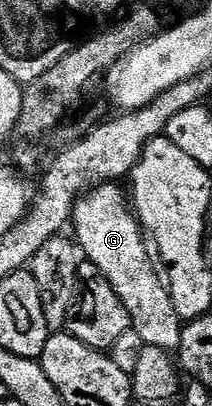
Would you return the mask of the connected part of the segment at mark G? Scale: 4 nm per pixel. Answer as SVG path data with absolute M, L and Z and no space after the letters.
M119 182L103 183L78 200L70 224L71 230L76 230L76 245L83 258L93 263L102 277L110 281L114 293L118 293L118 301L122 301L126 313L130 313L131 330L142 337L144 345L169 353L179 352L182 321L174 309L174 301L170 301L167 282L154 262L146 232L130 206L125 188L123 191L120 187L123 186Z

